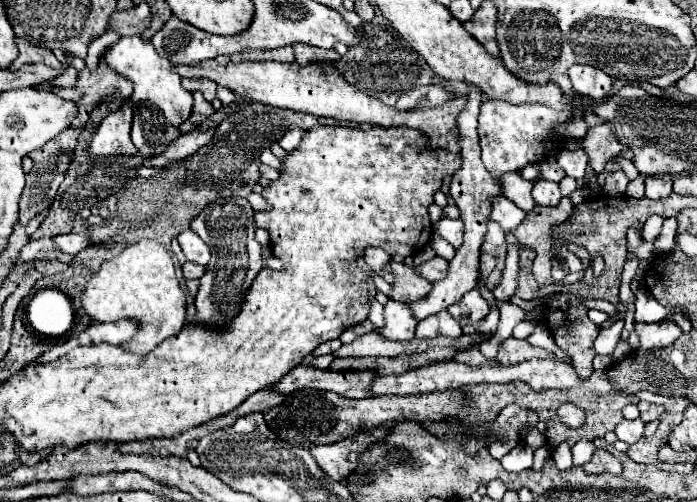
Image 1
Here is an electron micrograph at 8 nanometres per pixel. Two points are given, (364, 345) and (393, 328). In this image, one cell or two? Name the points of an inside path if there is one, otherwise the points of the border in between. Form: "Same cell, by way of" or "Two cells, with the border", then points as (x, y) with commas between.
Two cells, with the border (374, 331), (384, 336), (384, 338), (389, 338), (395, 341), (406, 341), (411, 340), (415, 337)

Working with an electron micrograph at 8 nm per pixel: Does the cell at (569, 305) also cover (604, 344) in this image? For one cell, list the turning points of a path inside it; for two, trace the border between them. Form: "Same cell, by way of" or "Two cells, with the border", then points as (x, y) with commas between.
Two cells, with the border (597, 353), (595, 351), (595, 348), (593, 347), (593, 343), (594, 340), (596, 340), (596, 338), (598, 337), (599, 329)

